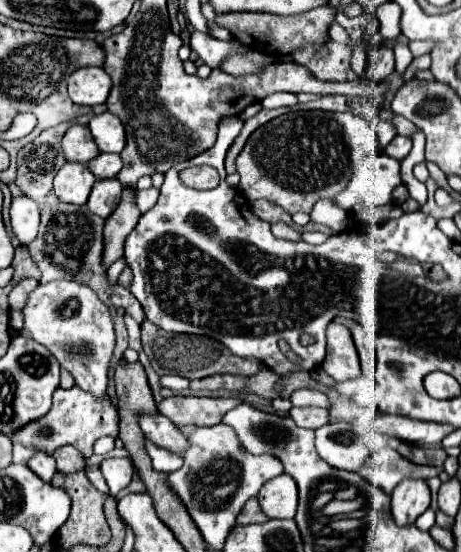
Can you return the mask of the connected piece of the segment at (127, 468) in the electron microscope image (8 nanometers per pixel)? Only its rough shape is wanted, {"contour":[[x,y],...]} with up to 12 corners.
{"contour":[[110,457],[100,471],[112,497],[124,489],[134,473],[130,459]]}

